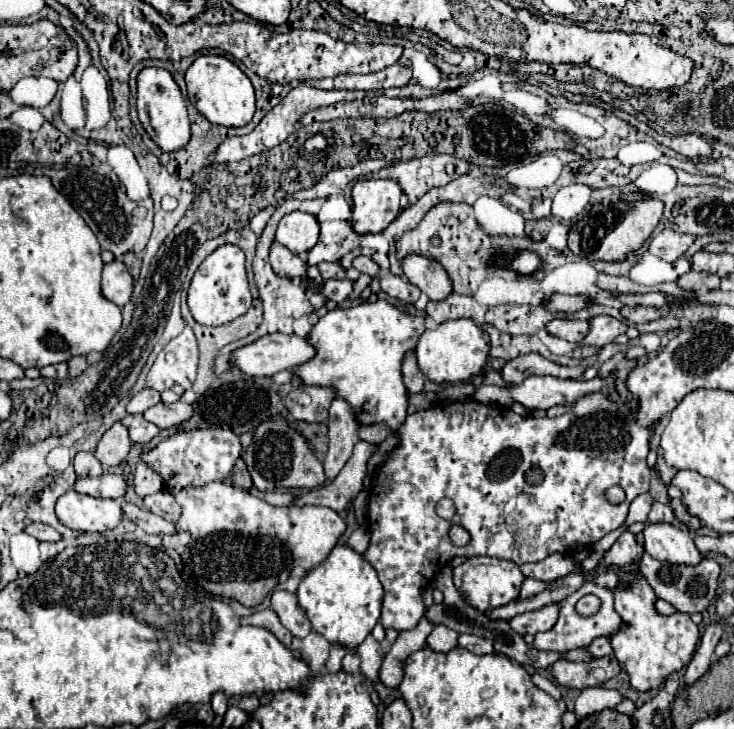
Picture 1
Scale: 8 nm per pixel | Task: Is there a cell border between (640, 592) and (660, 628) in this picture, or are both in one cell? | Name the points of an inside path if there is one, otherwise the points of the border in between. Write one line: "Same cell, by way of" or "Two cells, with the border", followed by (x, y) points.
Same cell, by way of (640, 614)

